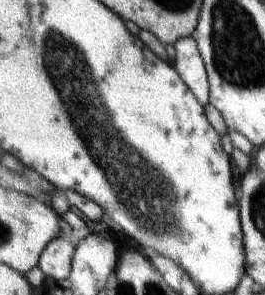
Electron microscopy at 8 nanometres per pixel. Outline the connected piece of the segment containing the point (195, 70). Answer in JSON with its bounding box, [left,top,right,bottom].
[173,36,210,106]

